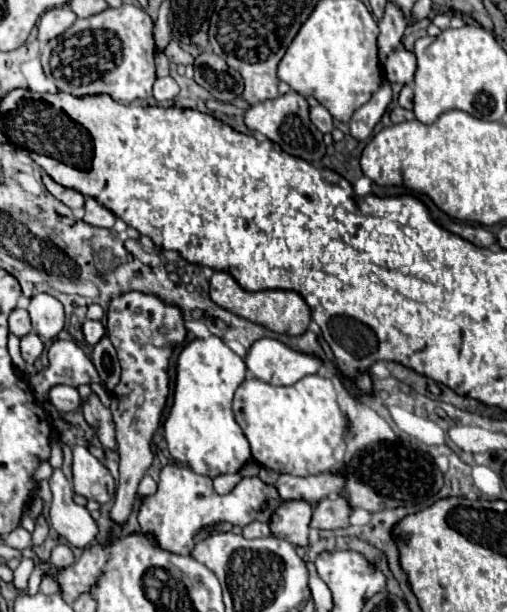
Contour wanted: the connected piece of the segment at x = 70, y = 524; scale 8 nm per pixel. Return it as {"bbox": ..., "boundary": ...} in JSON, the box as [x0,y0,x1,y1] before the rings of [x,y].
{"bbox":[48,469,98,549],"boundary":[[[54,469],[52,477],[48,479],[50,491],[54,495],[50,507],[50,525],[64,537],[74,549],[86,549],[96,541],[98,525],[90,517],[86,507],[74,503],[72,485],[64,477],[62,469]]]}

